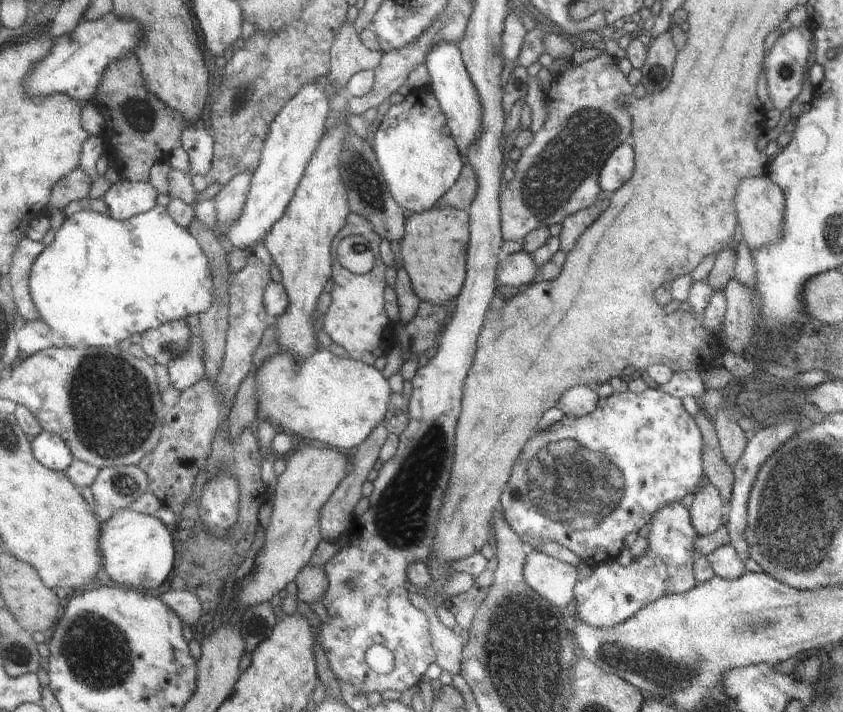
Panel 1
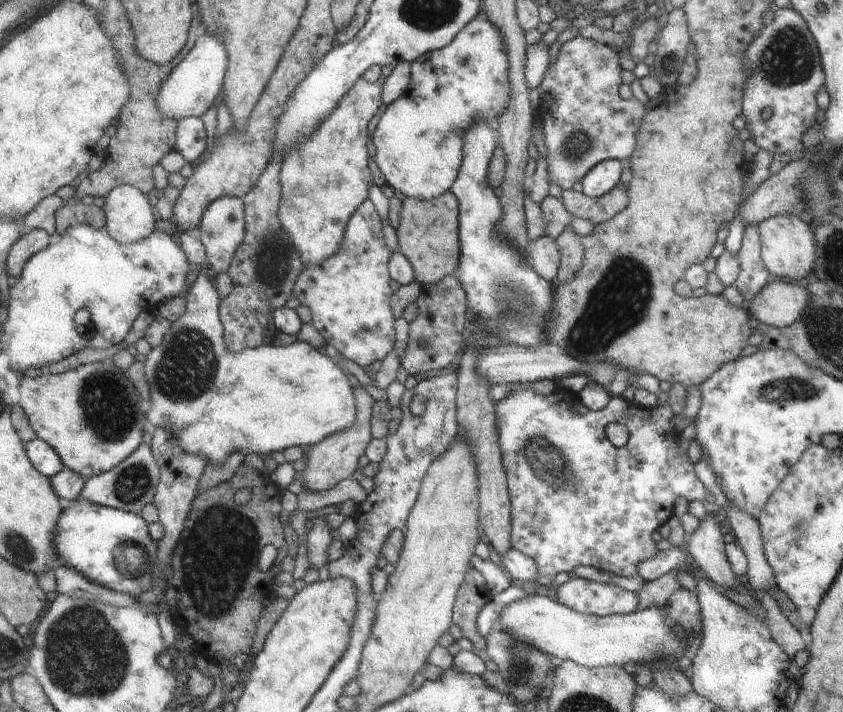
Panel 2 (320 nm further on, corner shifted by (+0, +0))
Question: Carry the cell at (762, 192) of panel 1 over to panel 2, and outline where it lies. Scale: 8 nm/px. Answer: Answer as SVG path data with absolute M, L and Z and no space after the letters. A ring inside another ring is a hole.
M796 214L777 215L760 222L758 232L760 232L761 258L771 276L791 282L800 280L812 272L814 250L818 250L814 246L818 244L814 244L814 234L806 221L802 222L800 218L796 218Z

